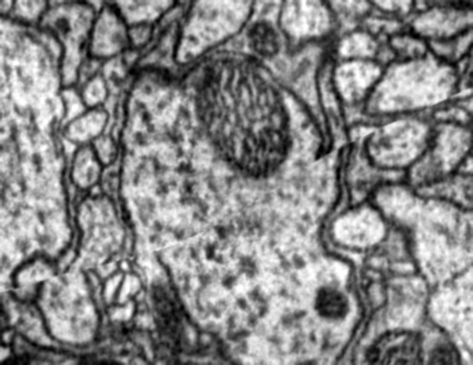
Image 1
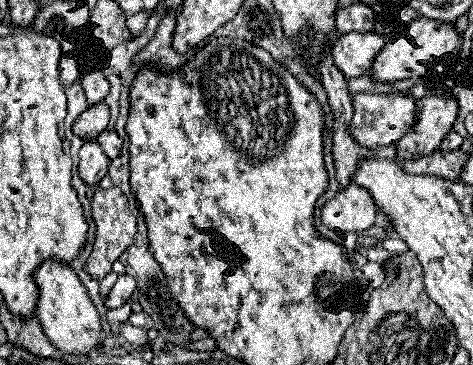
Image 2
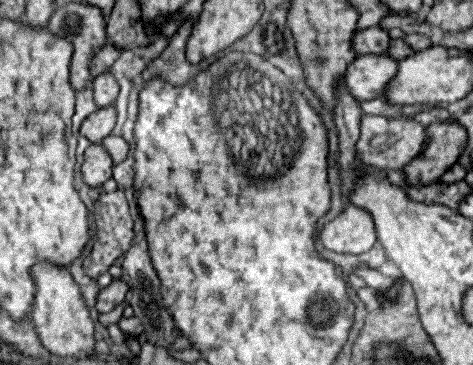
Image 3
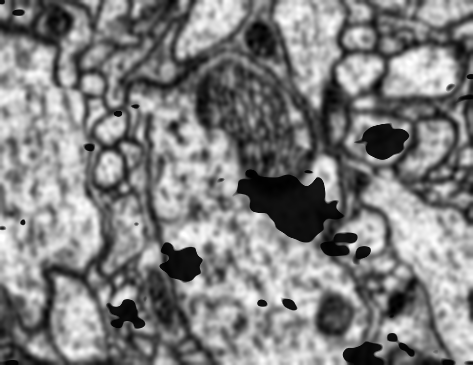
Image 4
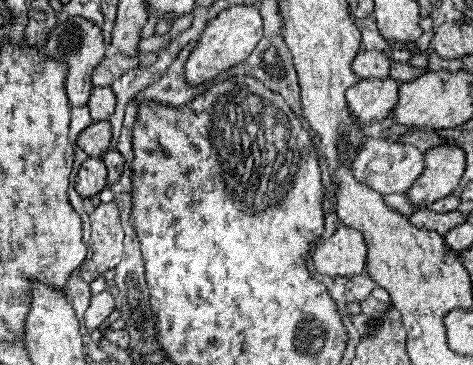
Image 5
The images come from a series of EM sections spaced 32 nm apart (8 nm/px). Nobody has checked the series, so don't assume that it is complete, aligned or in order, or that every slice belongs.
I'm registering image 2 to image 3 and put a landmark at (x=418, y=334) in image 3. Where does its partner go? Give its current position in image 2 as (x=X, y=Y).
(x=427, y=306)

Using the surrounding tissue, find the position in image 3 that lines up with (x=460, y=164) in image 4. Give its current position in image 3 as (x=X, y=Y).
(x=472, y=167)

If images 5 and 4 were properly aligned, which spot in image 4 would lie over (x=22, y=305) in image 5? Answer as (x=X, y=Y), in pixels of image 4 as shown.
(x=46, y=300)

